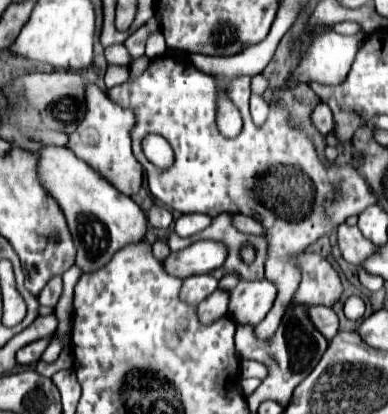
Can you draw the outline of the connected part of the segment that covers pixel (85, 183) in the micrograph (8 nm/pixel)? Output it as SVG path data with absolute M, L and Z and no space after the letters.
M29 139L39 145L39 161L37 161L37 177L41 187L49 197L53 197L59 205L59 209L65 215L67 227L71 231L73 243L77 247L77 265L91 273L95 269L101 269L115 251L121 247L135 243L143 239L147 231L145 213L139 209L139 205L119 193L103 175L99 175L91 165L81 161L71 149L59 147L55 143L47 143L41 139Z

